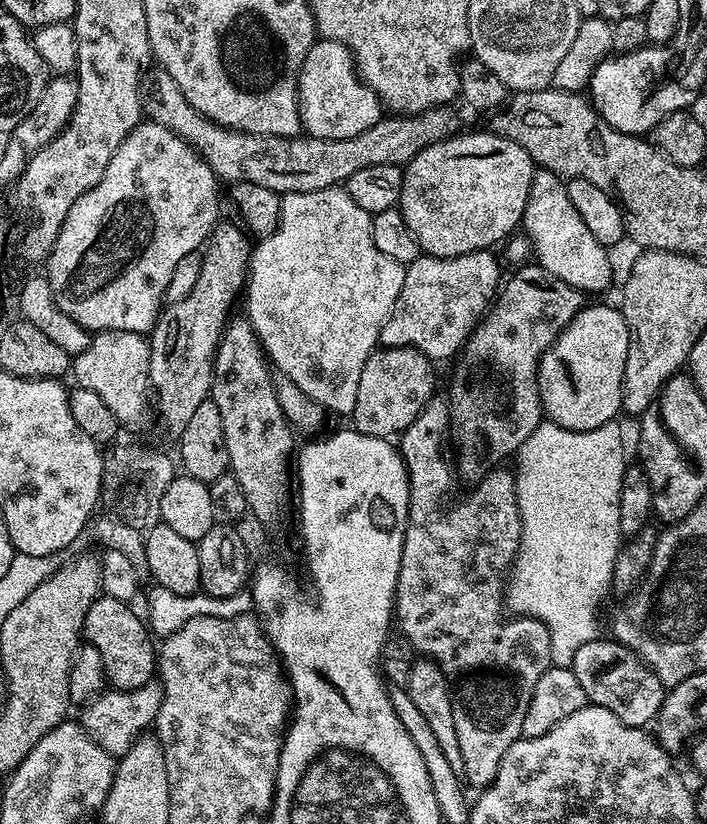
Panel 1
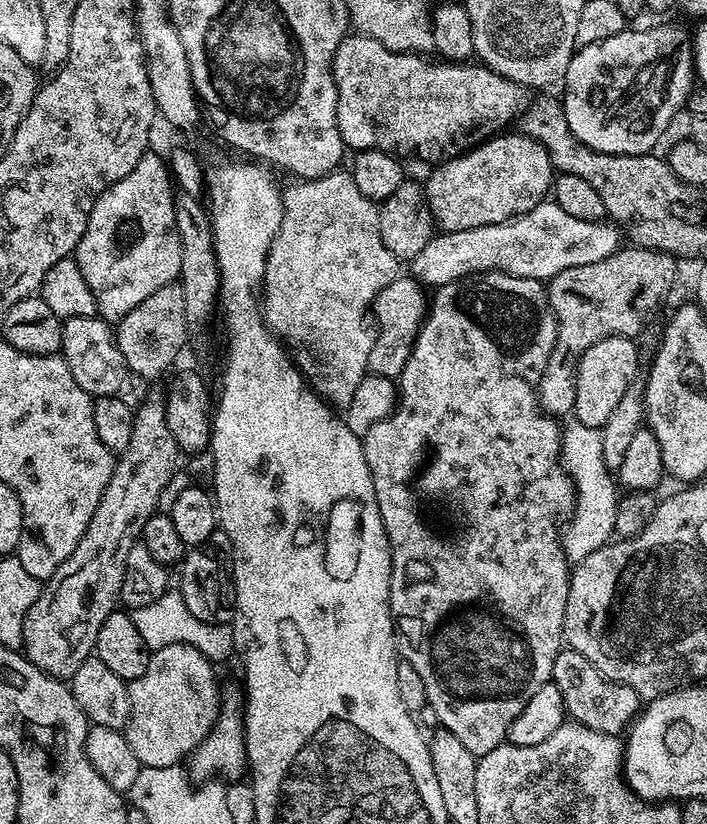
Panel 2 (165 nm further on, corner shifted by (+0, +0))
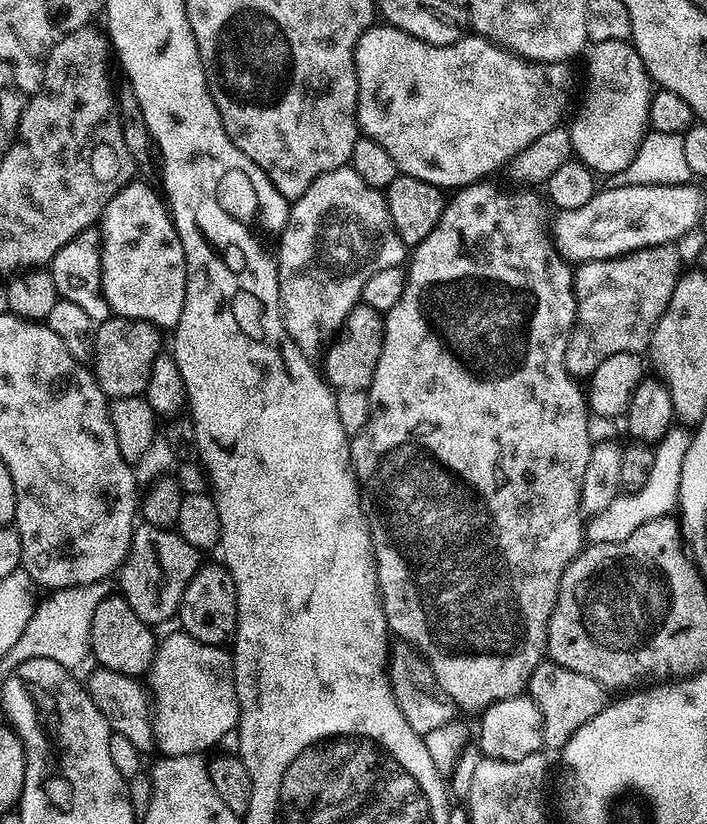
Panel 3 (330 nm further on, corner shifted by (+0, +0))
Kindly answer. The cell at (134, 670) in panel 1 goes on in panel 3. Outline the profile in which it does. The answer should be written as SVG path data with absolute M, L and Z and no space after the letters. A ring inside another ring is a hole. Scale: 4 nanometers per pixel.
M113 594L98 603L97 609L94 610L93 621L90 622L89 642L91 644L91 655L94 658L96 656L95 663L99 667L109 668L118 674L140 678L152 667L158 640L154 635L153 629L146 622L142 622L142 618L138 618L138 614L134 614L134 610L130 610L130 606L123 596Z

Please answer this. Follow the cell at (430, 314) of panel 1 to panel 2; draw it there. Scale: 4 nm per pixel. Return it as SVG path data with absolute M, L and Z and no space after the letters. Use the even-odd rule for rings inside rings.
M411 275L403 276L392 280L390 286L386 286L386 290L382 290L376 296L370 309L376 327L374 346L370 350L368 359L368 372L373 376L400 377L412 353L412 344L420 332L421 324L424 323L426 315L425 289L420 281Z

